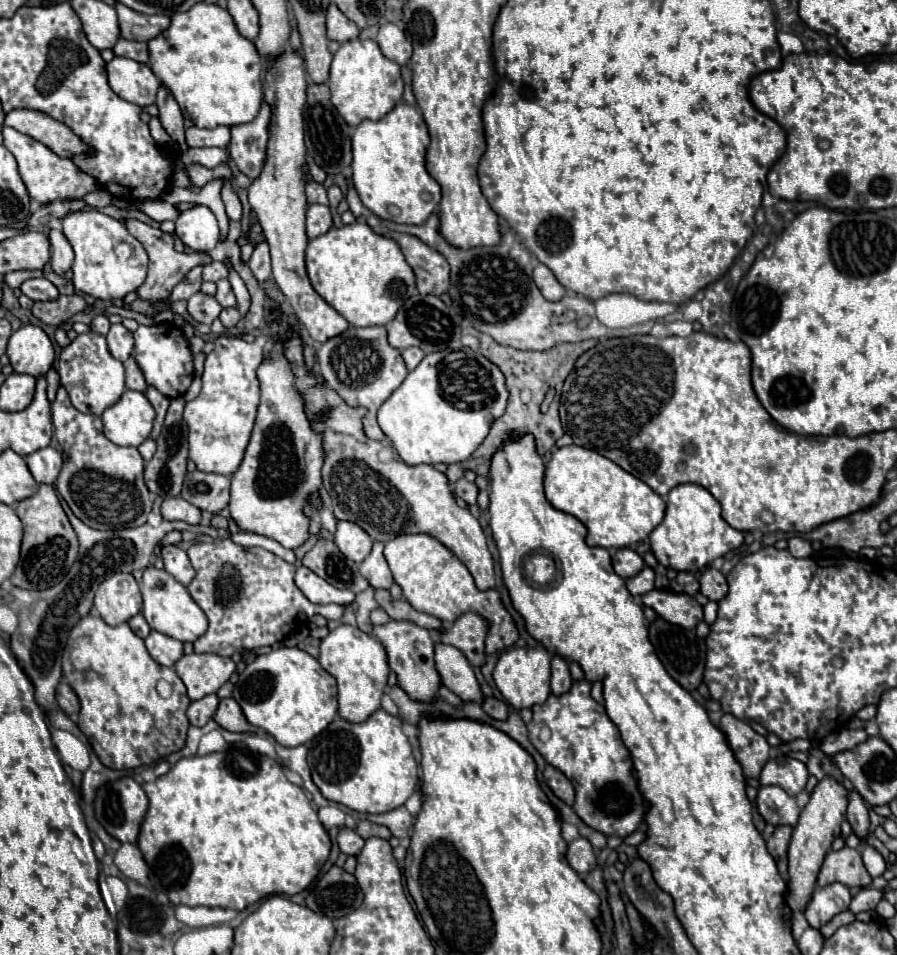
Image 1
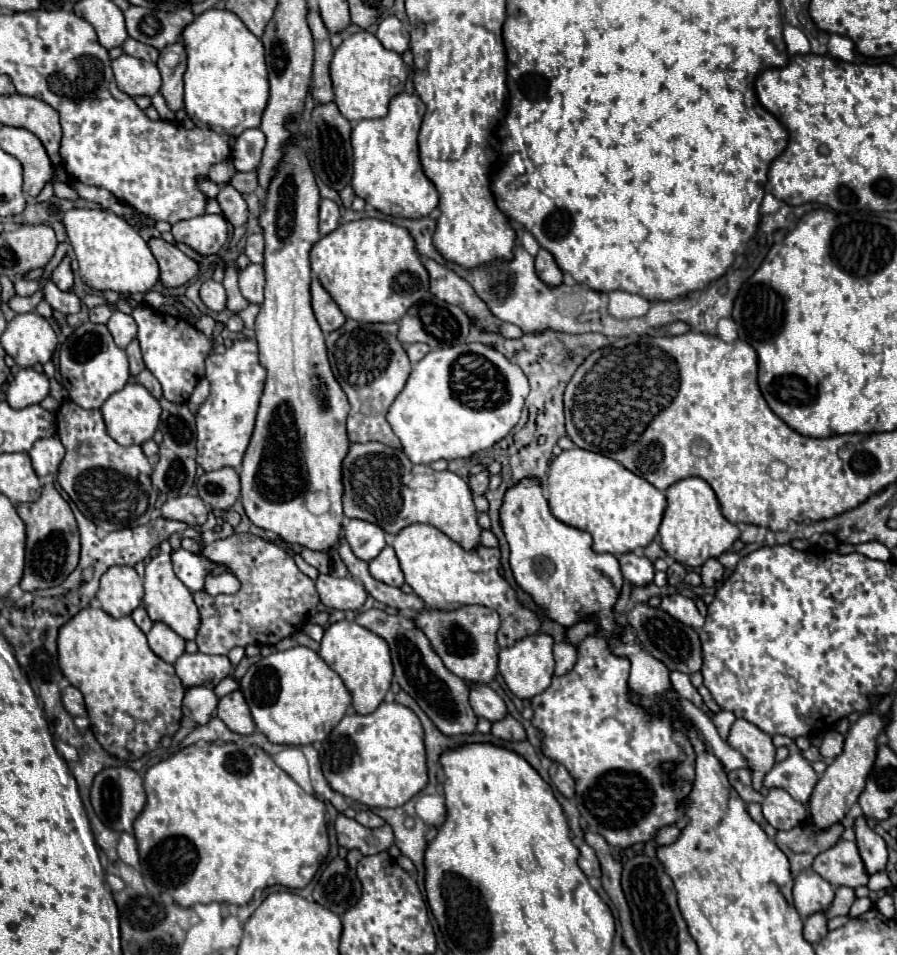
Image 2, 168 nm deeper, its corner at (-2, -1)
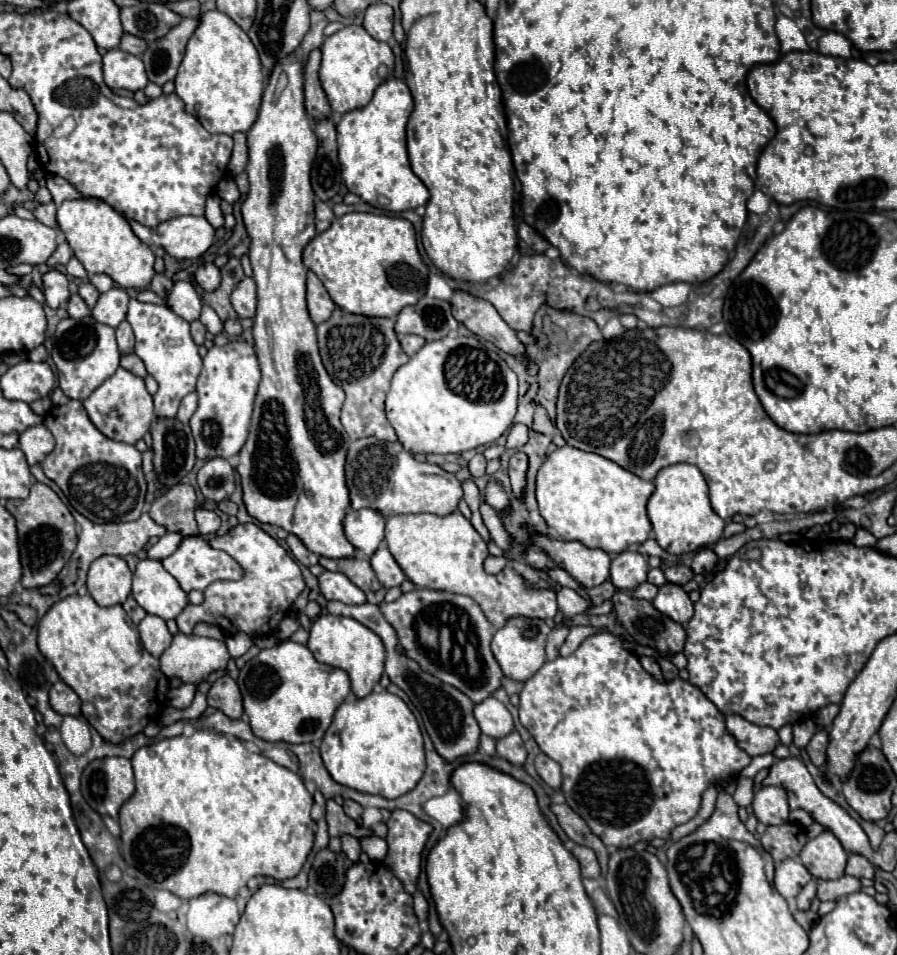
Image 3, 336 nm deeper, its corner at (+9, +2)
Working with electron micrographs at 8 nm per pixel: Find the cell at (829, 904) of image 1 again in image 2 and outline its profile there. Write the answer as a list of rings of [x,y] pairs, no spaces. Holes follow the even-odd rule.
[[[799,873],[793,885],[793,903],[797,913],[805,919],[811,913],[825,911],[835,895],[835,887],[817,873]]]

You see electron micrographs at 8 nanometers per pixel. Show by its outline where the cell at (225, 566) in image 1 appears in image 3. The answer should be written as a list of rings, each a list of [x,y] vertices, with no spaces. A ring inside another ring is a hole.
[[[238,524],[224,536],[210,540],[212,548],[228,552],[244,570],[240,580],[220,580],[204,590],[202,604],[188,604],[176,618],[182,634],[192,634],[196,624],[212,624],[222,628],[224,634],[244,632],[250,636],[272,636],[278,630],[280,620],[288,614],[292,602],[306,588],[300,566],[292,556],[260,526]]]

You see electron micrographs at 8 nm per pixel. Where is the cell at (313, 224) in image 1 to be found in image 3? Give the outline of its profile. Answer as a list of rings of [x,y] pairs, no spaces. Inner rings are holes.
[[[318,200],[318,202],[316,202],[316,230],[318,230],[318,232],[324,232],[324,230],[330,226],[332,220],[334,220],[332,208],[330,208],[326,202]]]

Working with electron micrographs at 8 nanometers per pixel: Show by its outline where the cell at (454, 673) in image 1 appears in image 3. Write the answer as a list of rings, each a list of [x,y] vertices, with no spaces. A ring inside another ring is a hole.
[[[486,698],[478,704],[474,704],[474,716],[480,724],[480,730],[488,736],[502,738],[504,734],[514,730],[514,722],[510,712],[506,710],[506,706],[502,702],[498,702],[496,698]]]

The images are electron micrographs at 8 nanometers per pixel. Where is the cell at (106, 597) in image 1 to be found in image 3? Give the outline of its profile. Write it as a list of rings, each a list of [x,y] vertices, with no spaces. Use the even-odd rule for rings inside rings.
[[[100,556],[88,570],[88,594],[98,606],[124,604],[132,588],[132,572],[118,556]]]

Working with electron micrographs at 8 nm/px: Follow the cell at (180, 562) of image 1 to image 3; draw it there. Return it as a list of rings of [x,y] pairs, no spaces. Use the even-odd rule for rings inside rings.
[[[188,536],[180,542],[178,550],[162,560],[162,566],[176,578],[176,582],[180,584],[180,588],[184,592],[190,590],[206,590],[206,586],[210,586],[216,580],[238,580],[242,578],[242,568],[240,564],[226,552],[222,550],[214,550],[208,546],[208,542],[204,542],[200,536]]]

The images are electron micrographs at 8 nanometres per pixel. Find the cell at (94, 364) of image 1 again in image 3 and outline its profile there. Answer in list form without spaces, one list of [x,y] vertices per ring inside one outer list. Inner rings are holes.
[[[86,316],[80,320],[64,318],[56,328],[54,348],[50,356],[52,356],[52,362],[56,364],[62,392],[68,398],[74,398],[80,402],[88,398],[88,394],[92,394],[92,390],[96,390],[96,386],[108,380],[120,366],[120,352],[116,348],[114,330],[110,326],[96,322],[92,316]]]

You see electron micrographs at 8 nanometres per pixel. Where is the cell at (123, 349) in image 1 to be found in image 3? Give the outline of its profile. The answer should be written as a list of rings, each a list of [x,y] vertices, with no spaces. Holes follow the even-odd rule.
[[[114,286],[112,290],[108,290],[106,294],[100,294],[96,308],[92,310],[92,316],[100,322],[106,324],[110,328],[116,328],[124,318],[126,318],[126,310],[128,310],[128,294],[124,288]]]

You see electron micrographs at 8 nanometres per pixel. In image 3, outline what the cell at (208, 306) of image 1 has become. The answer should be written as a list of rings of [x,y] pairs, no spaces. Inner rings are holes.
[[[202,264],[194,278],[206,292],[214,292],[220,286],[220,270],[214,264]]]

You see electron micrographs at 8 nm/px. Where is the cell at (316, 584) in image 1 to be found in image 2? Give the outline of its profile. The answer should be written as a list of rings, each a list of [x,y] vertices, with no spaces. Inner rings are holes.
[[[319,575],[317,579],[317,591],[325,607],[329,609],[351,609],[359,611],[367,599],[365,587],[353,579],[353,577],[331,577],[331,575]]]

